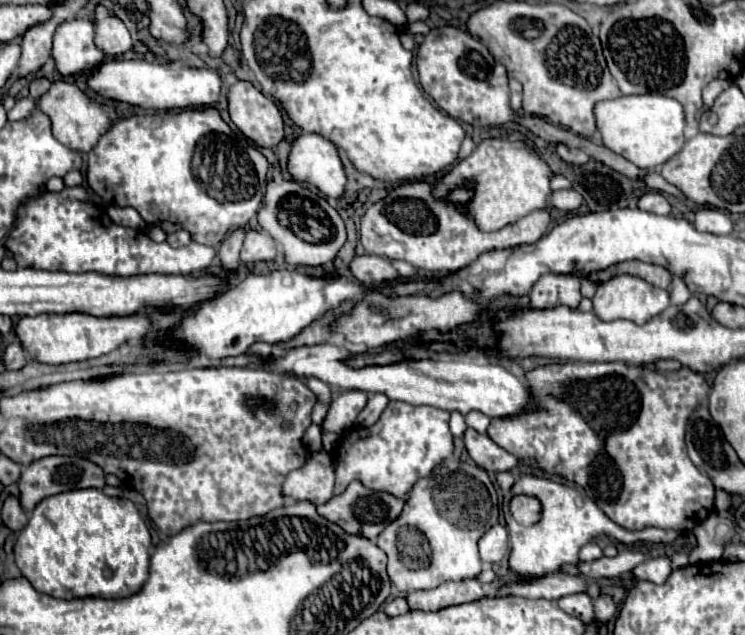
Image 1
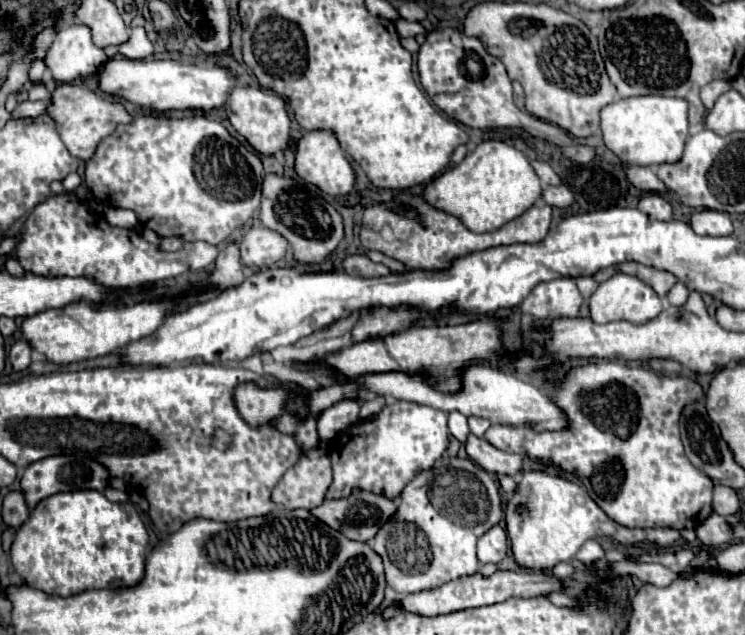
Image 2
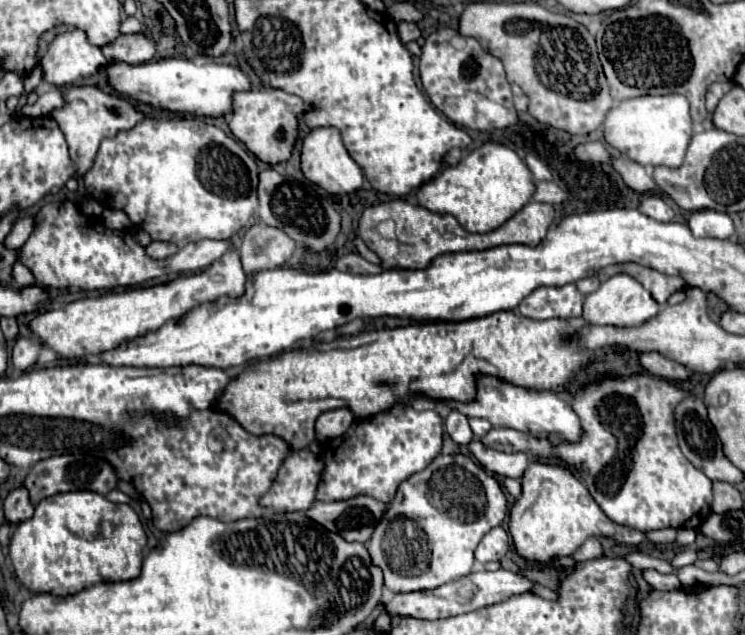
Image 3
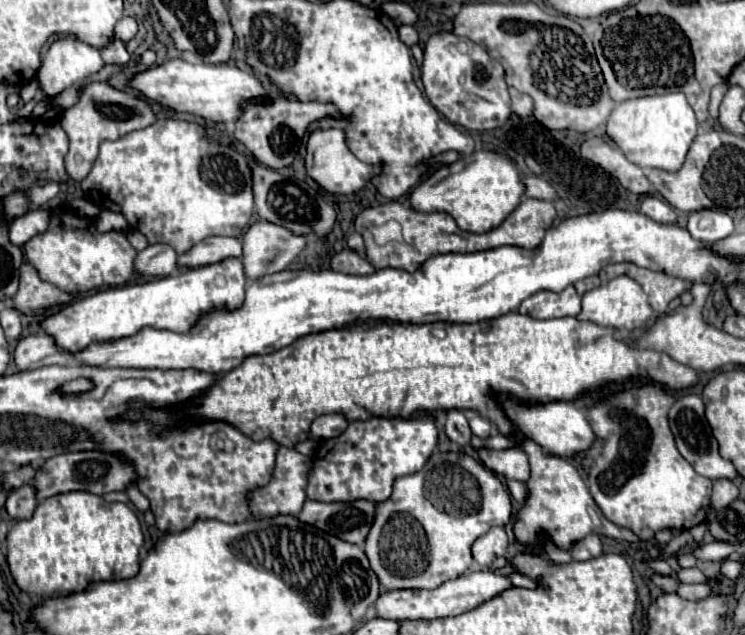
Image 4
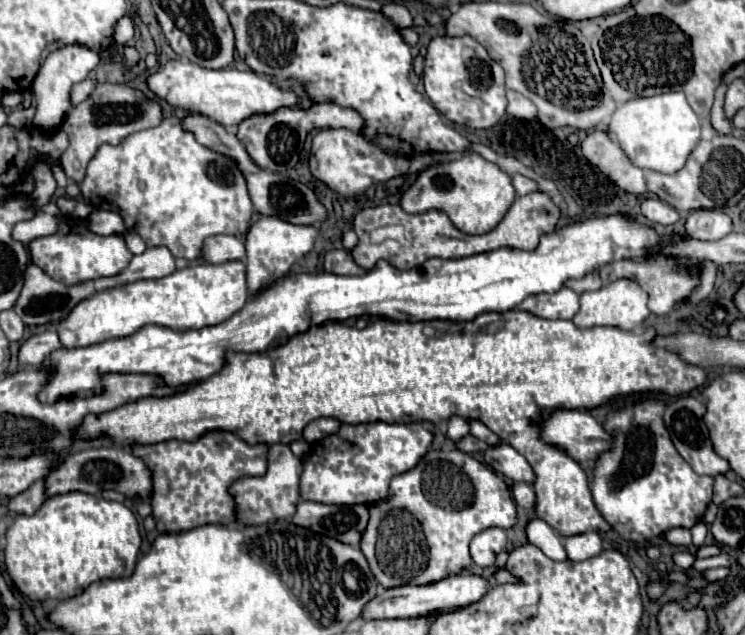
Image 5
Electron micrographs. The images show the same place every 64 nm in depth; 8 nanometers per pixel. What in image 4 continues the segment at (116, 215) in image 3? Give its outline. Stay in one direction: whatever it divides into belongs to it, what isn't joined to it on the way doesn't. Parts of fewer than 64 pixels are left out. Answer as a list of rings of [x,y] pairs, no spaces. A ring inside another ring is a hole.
[[[102,210],[98,216],[96,216],[96,230],[98,232],[112,232],[112,230],[118,230],[118,232],[126,232],[128,230],[128,222],[122,214],[118,212],[110,212],[110,210]]]

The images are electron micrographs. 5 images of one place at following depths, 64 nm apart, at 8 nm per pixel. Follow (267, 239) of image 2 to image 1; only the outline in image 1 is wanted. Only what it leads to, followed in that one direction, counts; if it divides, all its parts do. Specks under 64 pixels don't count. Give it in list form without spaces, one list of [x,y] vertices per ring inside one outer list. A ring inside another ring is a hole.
[[[250,230],[244,238],[240,260],[244,264],[256,264],[256,262],[268,262],[274,260],[278,254],[278,242],[264,230]]]

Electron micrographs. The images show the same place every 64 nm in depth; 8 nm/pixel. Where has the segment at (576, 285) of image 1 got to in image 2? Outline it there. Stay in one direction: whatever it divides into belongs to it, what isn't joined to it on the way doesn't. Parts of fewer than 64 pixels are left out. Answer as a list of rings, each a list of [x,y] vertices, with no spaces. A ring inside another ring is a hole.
[[[558,278],[538,284],[526,300],[520,304],[522,314],[530,314],[536,320],[554,318],[578,318],[584,298],[572,278]]]

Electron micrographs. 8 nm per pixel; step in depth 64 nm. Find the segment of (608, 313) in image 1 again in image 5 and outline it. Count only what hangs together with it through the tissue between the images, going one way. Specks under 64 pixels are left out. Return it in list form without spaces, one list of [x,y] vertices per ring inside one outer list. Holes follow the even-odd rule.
[[[620,280],[612,282],[608,286],[602,286],[594,292],[584,292],[580,296],[580,310],[572,318],[576,328],[592,328],[592,326],[616,326],[622,330],[634,330],[644,324],[650,310],[646,306],[648,294],[632,280]]]

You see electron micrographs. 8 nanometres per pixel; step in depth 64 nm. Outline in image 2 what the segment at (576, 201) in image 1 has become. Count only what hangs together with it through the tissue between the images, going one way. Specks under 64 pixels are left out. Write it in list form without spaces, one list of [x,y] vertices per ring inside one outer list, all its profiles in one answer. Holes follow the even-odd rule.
[[[544,186],[542,190],[542,200],[548,206],[558,206],[558,208],[566,208],[572,204],[574,196],[566,186]]]

